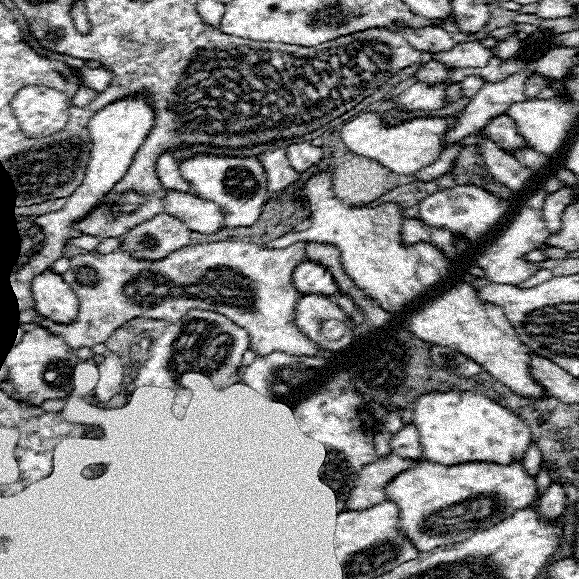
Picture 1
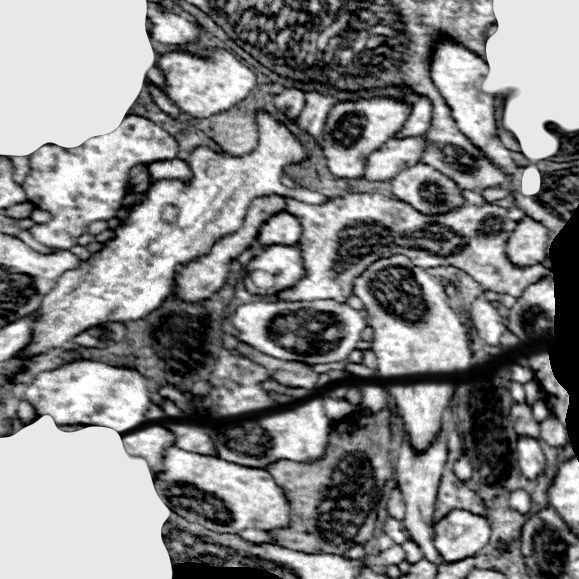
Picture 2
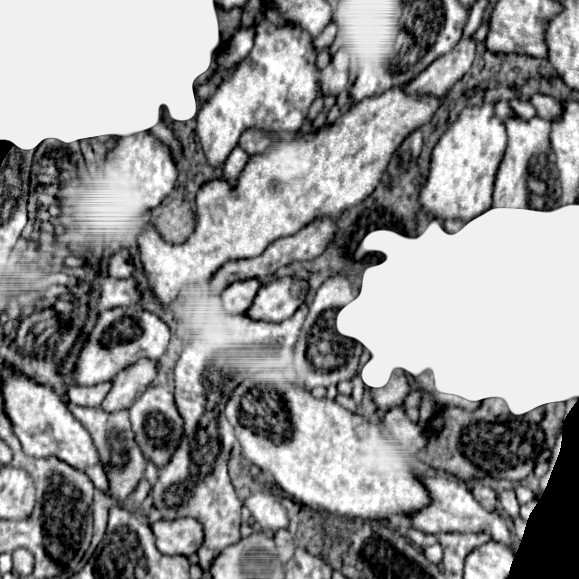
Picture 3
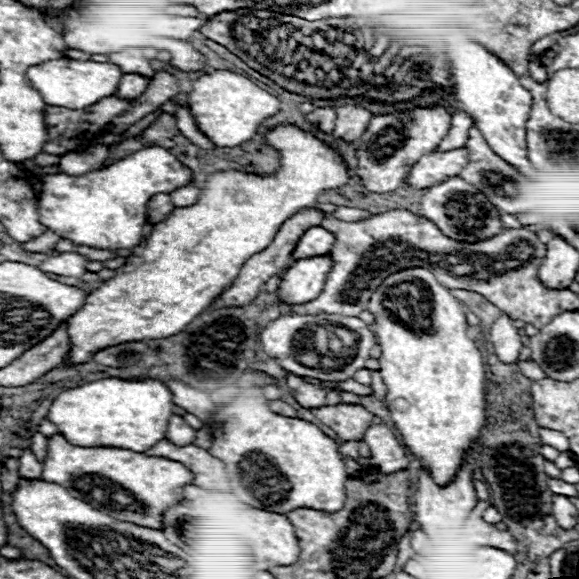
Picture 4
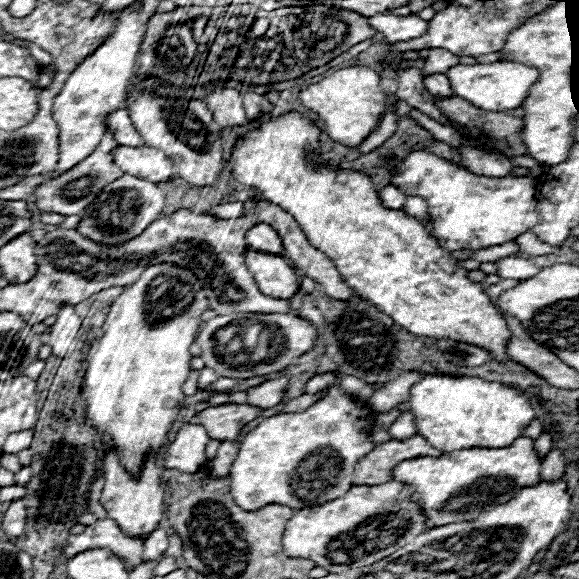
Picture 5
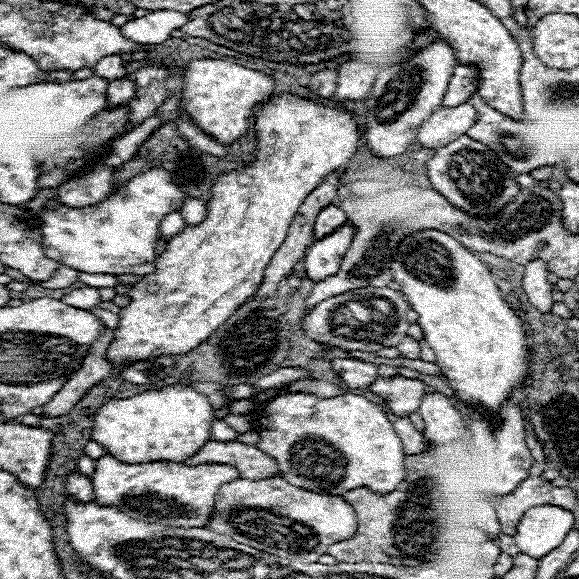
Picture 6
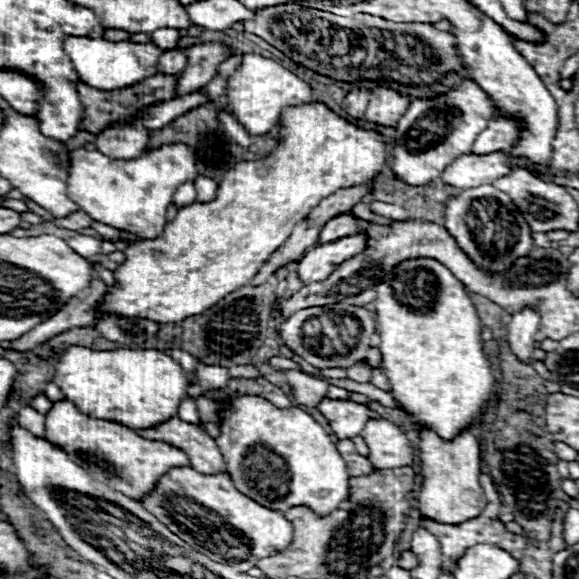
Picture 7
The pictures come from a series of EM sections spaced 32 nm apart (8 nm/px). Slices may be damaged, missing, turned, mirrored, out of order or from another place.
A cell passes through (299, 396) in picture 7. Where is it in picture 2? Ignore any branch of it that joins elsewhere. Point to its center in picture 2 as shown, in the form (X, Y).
(296, 375)

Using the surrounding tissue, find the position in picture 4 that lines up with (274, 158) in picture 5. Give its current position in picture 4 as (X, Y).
(306, 163)

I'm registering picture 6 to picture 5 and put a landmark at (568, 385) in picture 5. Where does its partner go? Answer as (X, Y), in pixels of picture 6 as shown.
(57, 414)

